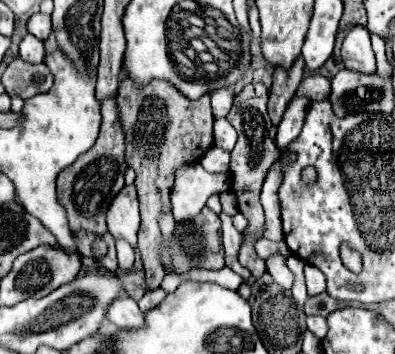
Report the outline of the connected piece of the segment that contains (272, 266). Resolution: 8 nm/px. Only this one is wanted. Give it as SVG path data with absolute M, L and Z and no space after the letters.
M274 253L266 259L266 267L268 273L272 275L272 279L282 287L282 289L290 289L294 283L294 275L290 273L290 269L284 263L284 255L282 253Z

